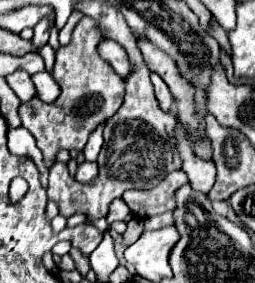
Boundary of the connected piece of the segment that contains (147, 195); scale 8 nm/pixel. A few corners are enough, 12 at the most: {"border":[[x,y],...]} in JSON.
{"border":[[171,171],[153,189],[129,189],[123,201],[145,219],[175,209],[173,193],[187,183]]}

